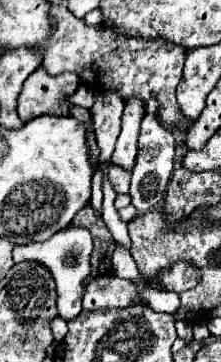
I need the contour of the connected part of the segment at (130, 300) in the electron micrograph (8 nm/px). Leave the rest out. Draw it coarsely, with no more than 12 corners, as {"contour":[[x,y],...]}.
{"contour":[[97,276],[87,284],[83,310],[145,304],[131,280]]}

